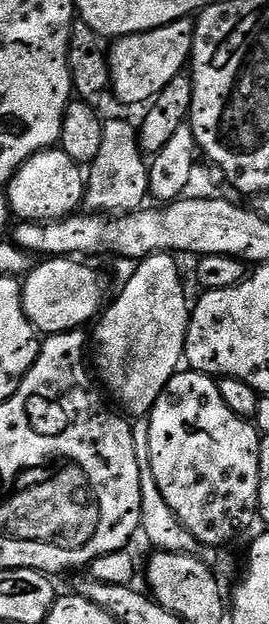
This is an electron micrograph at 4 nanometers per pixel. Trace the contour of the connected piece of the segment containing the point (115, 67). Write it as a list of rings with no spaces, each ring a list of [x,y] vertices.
[[[186,18],[171,22],[167,26],[159,26],[155,30],[114,39],[109,48],[109,83],[112,95],[117,95],[125,104],[148,105],[174,78],[186,71],[193,54],[193,25],[194,21]]]

